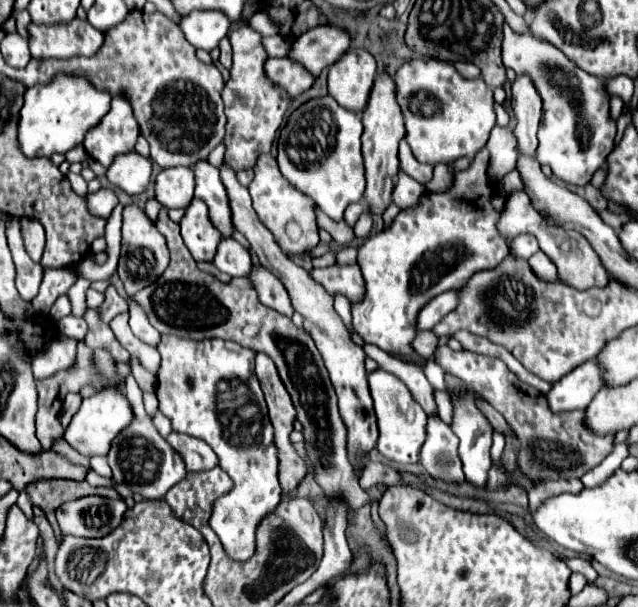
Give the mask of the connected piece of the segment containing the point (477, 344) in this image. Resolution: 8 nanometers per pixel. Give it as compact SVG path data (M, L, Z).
M458 331L454 337L460 341L462 349L466 349L466 351L480 353L480 355L488 355L488 357L500 357L500 359L508 365L508 369L518 375L518 379L522 379L524 383L536 387L538 391L548 393L548 391L552 389L552 385L550 385L548 381L542 381L542 379L536 377L534 373L526 371L526 369L522 367L522 363L516 361L504 347L500 347L500 345L496 345L496 343L492 343L492 341L488 341L486 337L478 337L478 335L472 335L472 333L468 333L468 331Z

